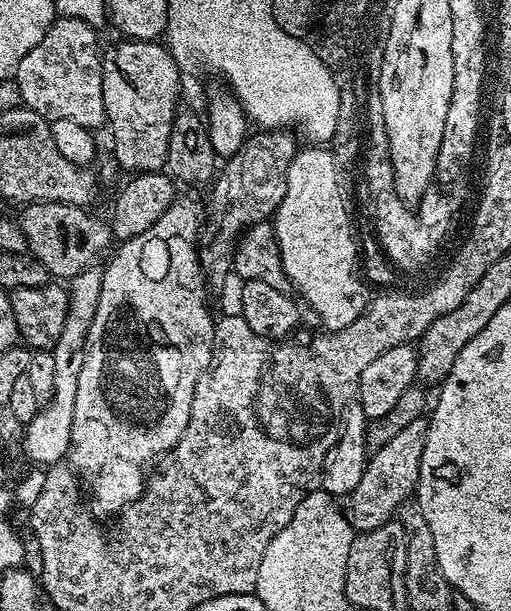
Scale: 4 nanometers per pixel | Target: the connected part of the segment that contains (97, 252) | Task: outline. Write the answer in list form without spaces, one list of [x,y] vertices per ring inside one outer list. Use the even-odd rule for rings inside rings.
[[[45,202],[28,204],[20,212],[23,213],[17,216],[17,223],[27,239],[27,252],[36,256],[45,266],[45,270],[51,272],[52,277],[70,278],[81,274],[99,262],[99,259],[102,261],[112,247],[110,223],[103,221],[102,224],[97,217],[90,216],[87,208]],[[107,247],[109,247],[108,252]]]

